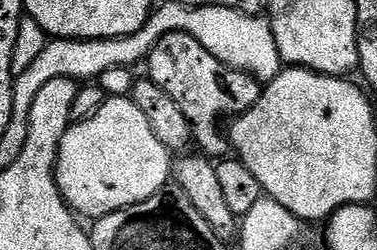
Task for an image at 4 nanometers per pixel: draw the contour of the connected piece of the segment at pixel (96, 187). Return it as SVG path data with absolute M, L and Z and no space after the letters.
M109 98L89 120L82 120L66 127L65 137L57 148L55 165L57 185L62 198L78 217L90 216L96 222L102 216L135 206L166 187L171 180L171 153L155 138L151 122L143 118L143 110L129 98Z

